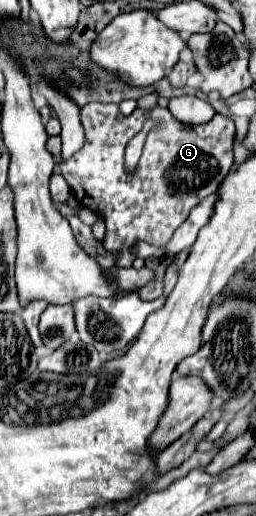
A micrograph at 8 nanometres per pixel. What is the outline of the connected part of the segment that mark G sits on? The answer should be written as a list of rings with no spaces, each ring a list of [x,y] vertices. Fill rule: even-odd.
[[[90,102],[82,108],[82,126],[86,144],[70,160],[58,162],[58,170],[70,184],[78,204],[104,216],[106,236],[102,244],[114,256],[132,258],[130,248],[136,240],[164,246],[174,230],[186,222],[190,210],[212,194],[232,168],[234,122],[222,114],[206,124],[188,126],[174,120],[170,110],[158,104],[150,110],[136,108],[130,116],[124,116],[118,104]],[[146,118],[158,120],[160,126],[148,132],[136,170],[126,172],[126,144],[140,132]]]

